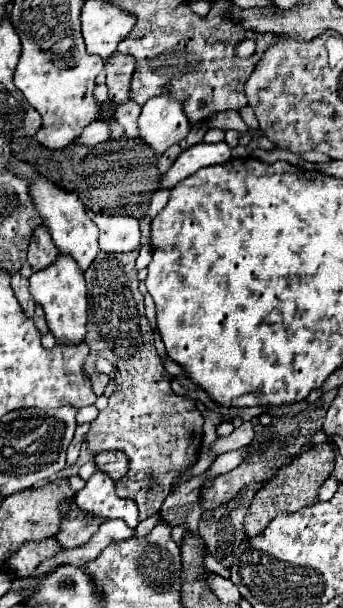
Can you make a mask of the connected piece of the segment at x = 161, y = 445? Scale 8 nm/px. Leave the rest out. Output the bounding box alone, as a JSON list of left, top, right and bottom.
[84,250,204,520]

